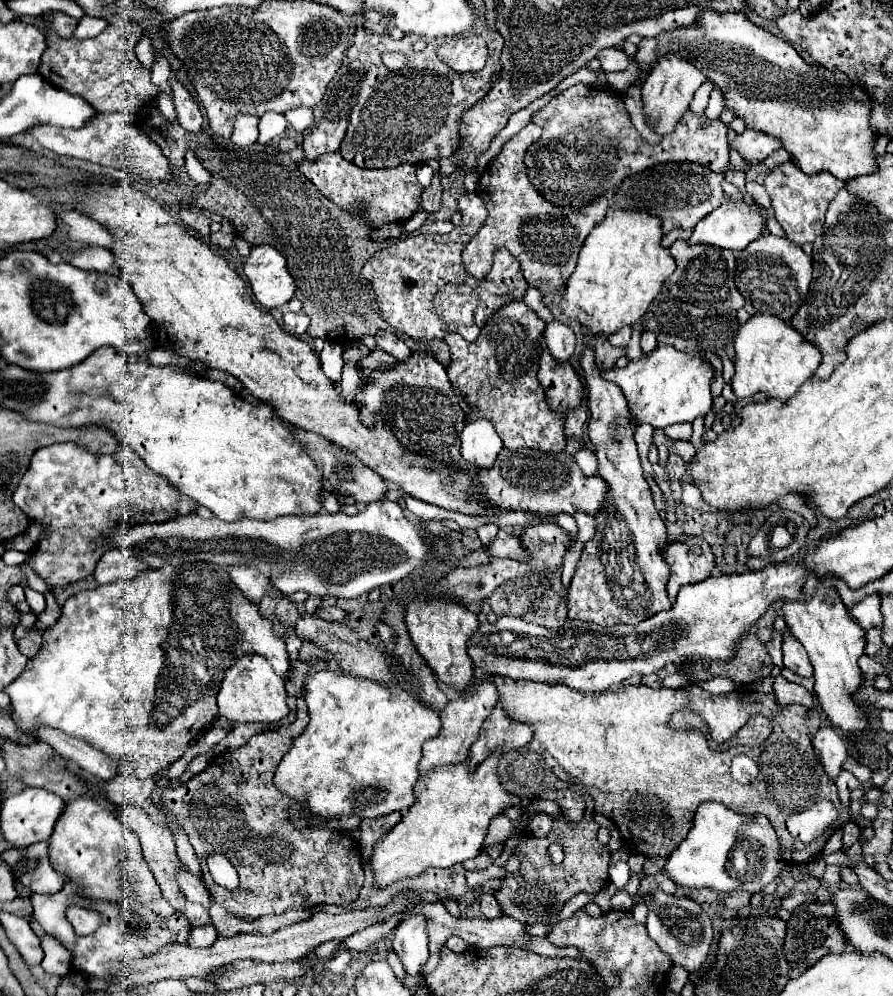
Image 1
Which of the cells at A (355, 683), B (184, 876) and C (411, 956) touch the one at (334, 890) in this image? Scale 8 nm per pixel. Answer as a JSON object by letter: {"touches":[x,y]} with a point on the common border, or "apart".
{"A":{"touches":[283,757]},"B":{"touches":[207,888]},"C":"apart"}

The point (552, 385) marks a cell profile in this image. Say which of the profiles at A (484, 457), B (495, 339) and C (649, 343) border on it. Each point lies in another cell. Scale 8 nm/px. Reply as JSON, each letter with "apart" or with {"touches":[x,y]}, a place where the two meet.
{"A":"apart","B":{"touches":[542,385]},"C":"apart"}

